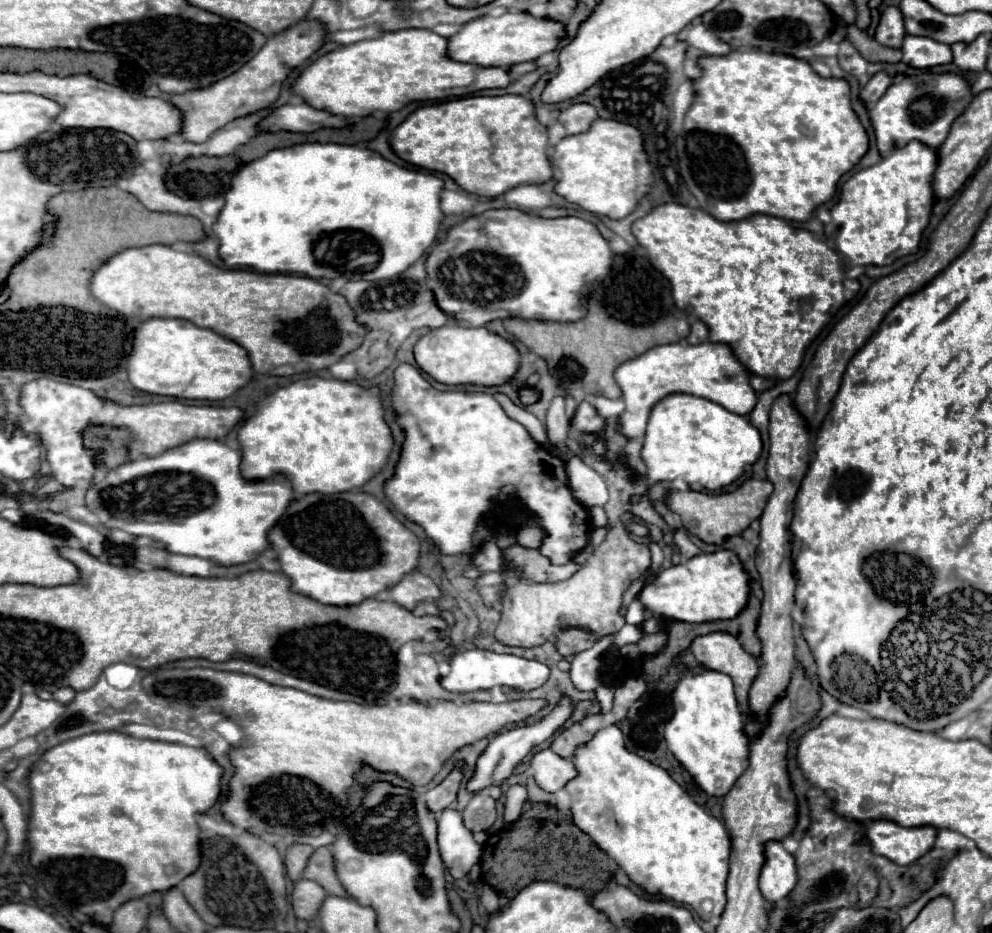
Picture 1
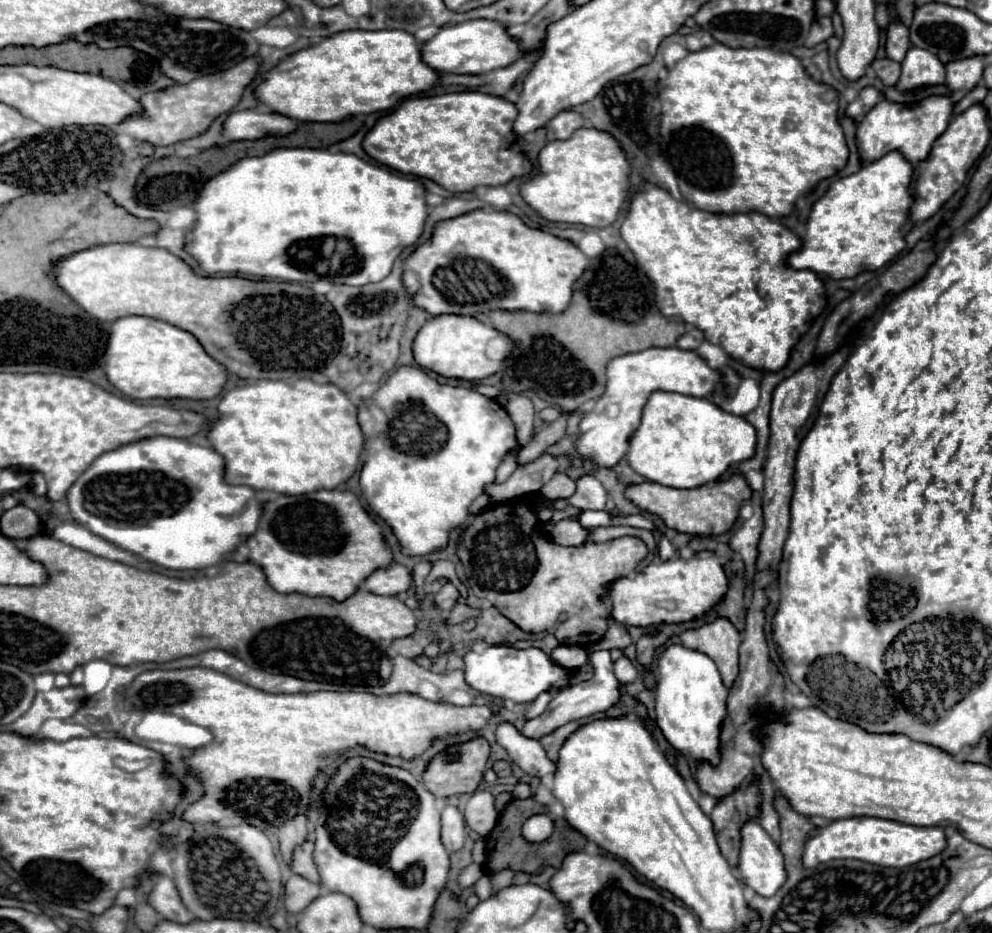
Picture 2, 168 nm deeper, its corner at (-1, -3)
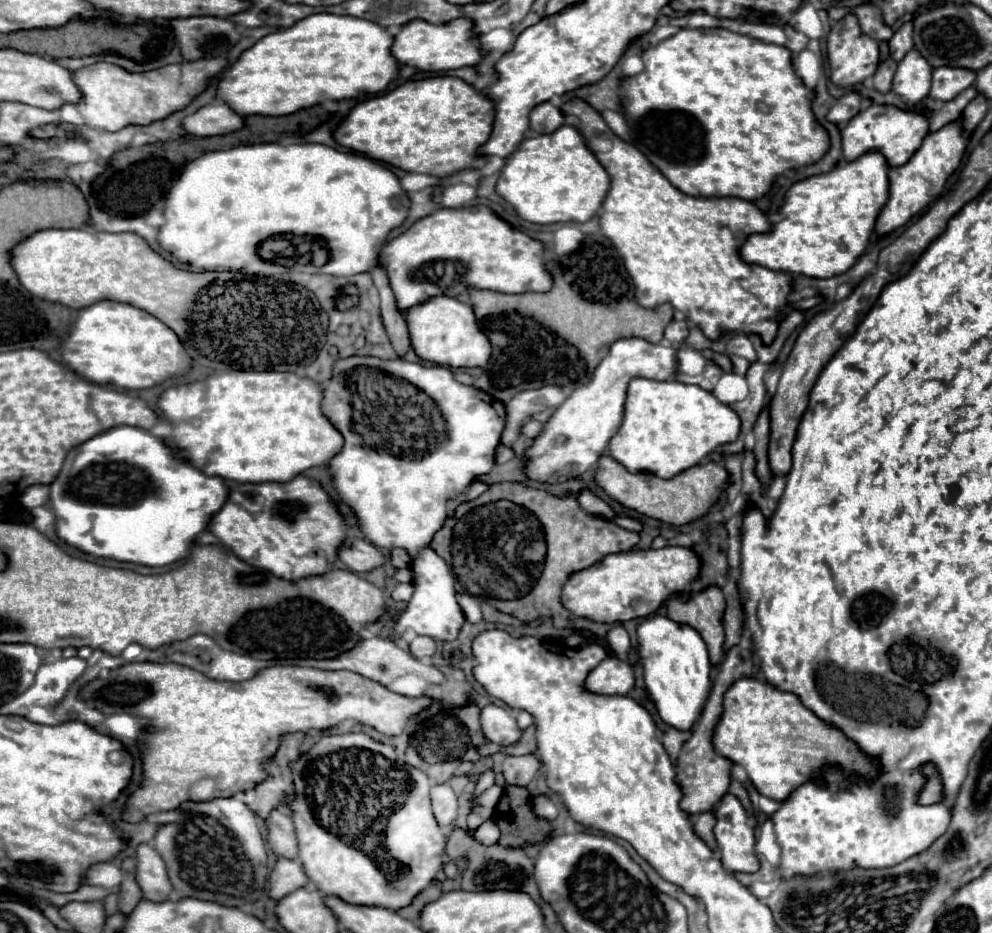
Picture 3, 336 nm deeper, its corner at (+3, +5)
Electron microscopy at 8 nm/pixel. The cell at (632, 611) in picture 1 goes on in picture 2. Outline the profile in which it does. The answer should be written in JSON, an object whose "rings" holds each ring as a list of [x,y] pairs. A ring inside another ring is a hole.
{"rings":[[[595,651],[595,653],[589,655],[589,661],[593,663],[593,677],[589,681],[573,683],[571,687],[567,687],[559,695],[555,695],[543,715],[539,715],[537,719],[531,719],[531,721],[525,723],[523,735],[533,737],[533,739],[541,739],[543,735],[551,733],[553,729],[557,729],[557,727],[561,727],[569,721],[583,719],[583,717],[589,717],[589,715],[595,715],[595,713],[605,713],[607,709],[611,709],[619,701],[621,683],[613,673],[613,661],[609,657],[609,651]]]}

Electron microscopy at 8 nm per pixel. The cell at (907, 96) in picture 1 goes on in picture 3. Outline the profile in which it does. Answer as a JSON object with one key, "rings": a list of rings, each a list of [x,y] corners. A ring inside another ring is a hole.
{"rings":[[[873,103],[865,111],[857,113],[841,129],[843,157],[847,161],[853,161],[853,159],[865,155],[867,151],[879,151],[879,153],[885,155],[885,159],[891,167],[899,167],[899,165],[907,163],[913,157],[913,153],[917,151],[917,147],[921,145],[921,141],[929,133],[929,119],[931,119],[931,113],[927,109],[923,109],[923,111],[919,111],[919,109],[905,111],[905,109],[895,107],[895,105],[877,105],[877,103]]]}

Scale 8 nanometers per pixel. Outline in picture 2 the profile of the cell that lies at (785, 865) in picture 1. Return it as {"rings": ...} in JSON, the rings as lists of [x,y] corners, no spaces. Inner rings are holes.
{"rings":[[[757,821],[741,827],[741,851],[737,863],[739,879],[759,895],[771,897],[785,883],[787,871],[777,843]]]}

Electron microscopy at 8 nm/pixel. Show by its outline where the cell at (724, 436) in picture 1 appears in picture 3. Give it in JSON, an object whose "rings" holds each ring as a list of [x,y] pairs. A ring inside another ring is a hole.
{"rings":[[[633,379],[625,401],[625,419],[617,435],[609,441],[609,455],[629,471],[653,473],[661,479],[673,479],[681,471],[699,465],[719,445],[733,443],[739,437],[739,415],[719,403],[713,393],[679,381]]]}

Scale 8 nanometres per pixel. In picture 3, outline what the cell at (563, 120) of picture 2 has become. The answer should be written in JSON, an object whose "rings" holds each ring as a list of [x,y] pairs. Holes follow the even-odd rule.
{"rings":[[[541,103],[531,111],[531,129],[535,129],[537,133],[553,133],[557,131],[561,125],[565,125],[565,115],[561,113],[559,107],[555,107],[553,103]]]}

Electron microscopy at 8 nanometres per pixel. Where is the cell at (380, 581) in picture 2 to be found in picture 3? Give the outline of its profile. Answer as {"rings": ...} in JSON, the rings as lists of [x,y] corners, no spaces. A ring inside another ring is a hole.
{"rings":[[[351,537],[345,541],[343,549],[339,551],[339,559],[353,573],[367,573],[387,563],[387,557],[373,543],[357,537]]]}

